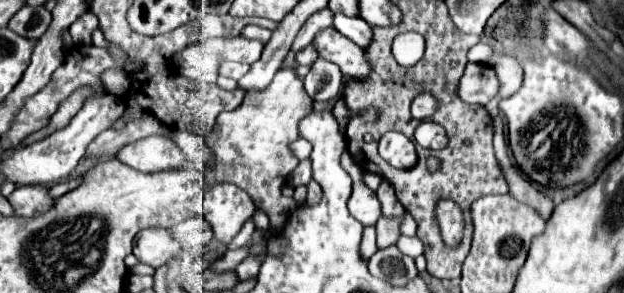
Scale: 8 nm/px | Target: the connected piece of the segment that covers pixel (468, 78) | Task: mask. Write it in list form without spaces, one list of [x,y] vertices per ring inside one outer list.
[[[467,63],[461,83],[457,87],[457,95],[461,101],[469,105],[485,105],[499,91],[497,75],[491,67],[479,63]]]

